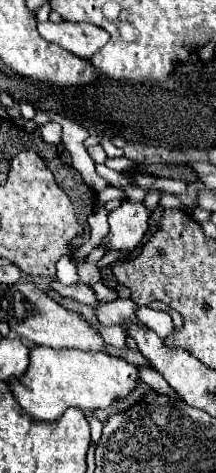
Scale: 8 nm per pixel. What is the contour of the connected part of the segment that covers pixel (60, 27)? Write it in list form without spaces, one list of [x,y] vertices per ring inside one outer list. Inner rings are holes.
[[[38,22],[38,32],[48,42],[58,44],[60,48],[84,60],[90,60],[96,54],[96,50],[100,50],[110,38],[106,30],[86,22]]]

